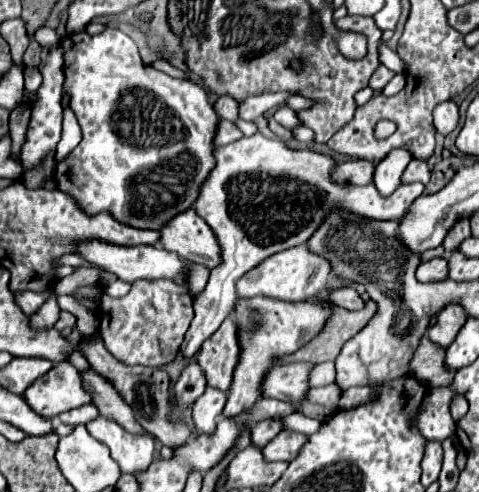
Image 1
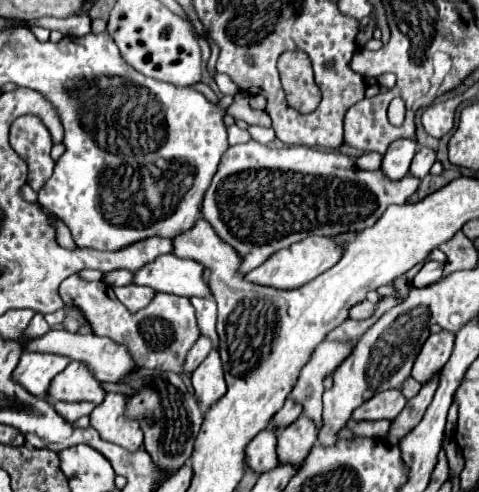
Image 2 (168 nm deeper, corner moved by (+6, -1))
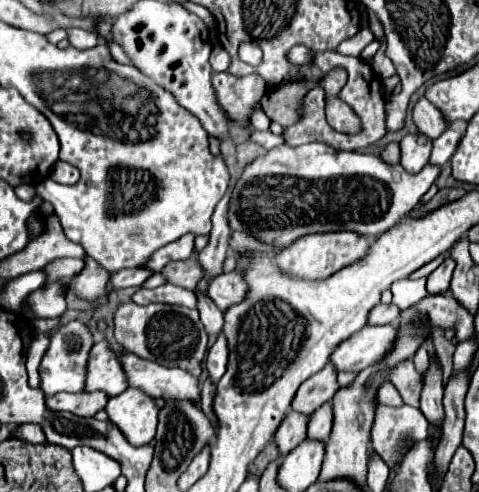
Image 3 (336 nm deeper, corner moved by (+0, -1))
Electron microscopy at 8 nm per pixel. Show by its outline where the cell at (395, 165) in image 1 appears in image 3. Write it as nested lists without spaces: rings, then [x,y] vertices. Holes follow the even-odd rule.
[[[422,133],[416,135],[406,135],[400,141],[400,149],[402,149],[402,167],[410,173],[418,173],[430,159],[430,149],[432,149],[432,139],[430,137],[422,137]]]

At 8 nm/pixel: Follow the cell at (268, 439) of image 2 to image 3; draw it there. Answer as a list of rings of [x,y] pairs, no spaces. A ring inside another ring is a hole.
[[[290,409],[282,421],[282,425],[276,431],[276,445],[280,449],[280,455],[290,453],[294,447],[298,447],[306,439],[306,417],[304,413],[298,413]]]

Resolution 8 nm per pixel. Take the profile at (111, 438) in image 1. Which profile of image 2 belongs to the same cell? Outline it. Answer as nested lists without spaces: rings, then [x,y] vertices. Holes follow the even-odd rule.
[[[106,393],[104,401],[96,405],[90,415],[90,425],[96,427],[104,441],[116,443],[128,451],[136,451],[144,443],[144,435],[136,421],[124,417],[126,397],[120,393]]]

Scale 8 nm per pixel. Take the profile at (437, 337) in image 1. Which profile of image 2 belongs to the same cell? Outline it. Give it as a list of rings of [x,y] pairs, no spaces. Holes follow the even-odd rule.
[[[438,331],[434,335],[430,335],[420,351],[420,355],[414,361],[412,367],[412,377],[420,383],[426,383],[438,369],[442,369],[452,353],[452,341],[456,339],[454,333]]]

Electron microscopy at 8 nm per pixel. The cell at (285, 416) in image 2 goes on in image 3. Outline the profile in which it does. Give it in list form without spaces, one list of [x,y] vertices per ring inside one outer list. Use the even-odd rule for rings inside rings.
[[[328,363],[322,371],[318,371],[314,377],[310,377],[306,383],[300,385],[292,409],[298,409],[304,415],[312,415],[318,407],[322,407],[326,401],[334,397],[334,393],[340,389],[336,381],[336,369],[332,363]]]

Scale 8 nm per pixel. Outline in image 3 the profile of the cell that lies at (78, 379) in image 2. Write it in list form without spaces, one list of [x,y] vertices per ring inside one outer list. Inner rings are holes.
[[[102,339],[90,351],[86,391],[106,391],[108,397],[114,397],[126,387],[126,371],[122,369],[118,355],[110,349],[110,343]]]

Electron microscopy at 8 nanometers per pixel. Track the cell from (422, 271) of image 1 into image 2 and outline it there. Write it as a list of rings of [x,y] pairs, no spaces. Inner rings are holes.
[[[426,261],[424,267],[416,273],[416,277],[412,279],[414,287],[426,287],[432,285],[436,281],[442,279],[442,271],[444,271],[444,263],[436,263],[436,261]]]

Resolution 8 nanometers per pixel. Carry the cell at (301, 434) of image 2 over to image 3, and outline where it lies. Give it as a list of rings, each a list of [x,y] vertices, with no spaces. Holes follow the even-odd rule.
[[[328,401],[326,405],[322,405],[316,413],[310,415],[310,423],[308,423],[308,437],[310,439],[320,439],[326,441],[332,429],[332,421],[334,421],[334,413],[332,413],[332,401]]]

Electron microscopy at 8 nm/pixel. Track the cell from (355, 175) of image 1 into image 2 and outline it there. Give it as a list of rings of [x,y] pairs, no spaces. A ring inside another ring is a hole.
[[[364,153],[362,157],[356,159],[356,167],[362,169],[362,171],[376,171],[376,169],[380,169],[380,161],[382,161],[382,155]]]

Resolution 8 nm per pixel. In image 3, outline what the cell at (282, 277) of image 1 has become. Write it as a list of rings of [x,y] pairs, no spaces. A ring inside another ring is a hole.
[[[350,231],[312,233],[312,235],[306,235],[306,237],[298,237],[298,241],[284,247],[274,257],[274,261],[276,261],[276,265],[280,267],[282,273],[290,273],[290,275],[300,277],[300,279],[316,281],[316,279],[332,277],[334,273],[338,273],[338,269],[344,269],[346,265],[352,265],[354,261],[360,261],[362,257],[366,257],[370,245],[372,245],[372,239],[362,237],[358,233],[350,233]]]

